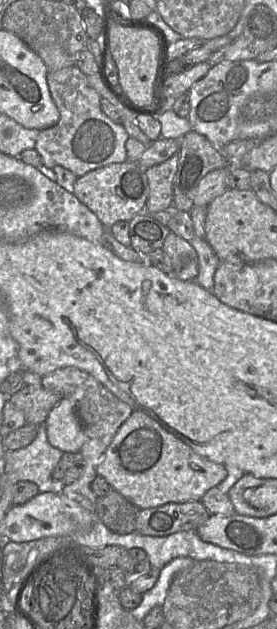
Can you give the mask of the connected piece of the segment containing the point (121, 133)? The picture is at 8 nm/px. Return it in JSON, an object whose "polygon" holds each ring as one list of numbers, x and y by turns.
{"polygon":[[76,65,48,71,47,84,51,97,59,110,60,118,56,125,39,131,34,149,39,153,42,165,48,168,63,166,76,177,80,177,94,169,127,161,125,143,130,136,123,125,114,123,103,113,100,104,101,97,89,85,87,76]]}

